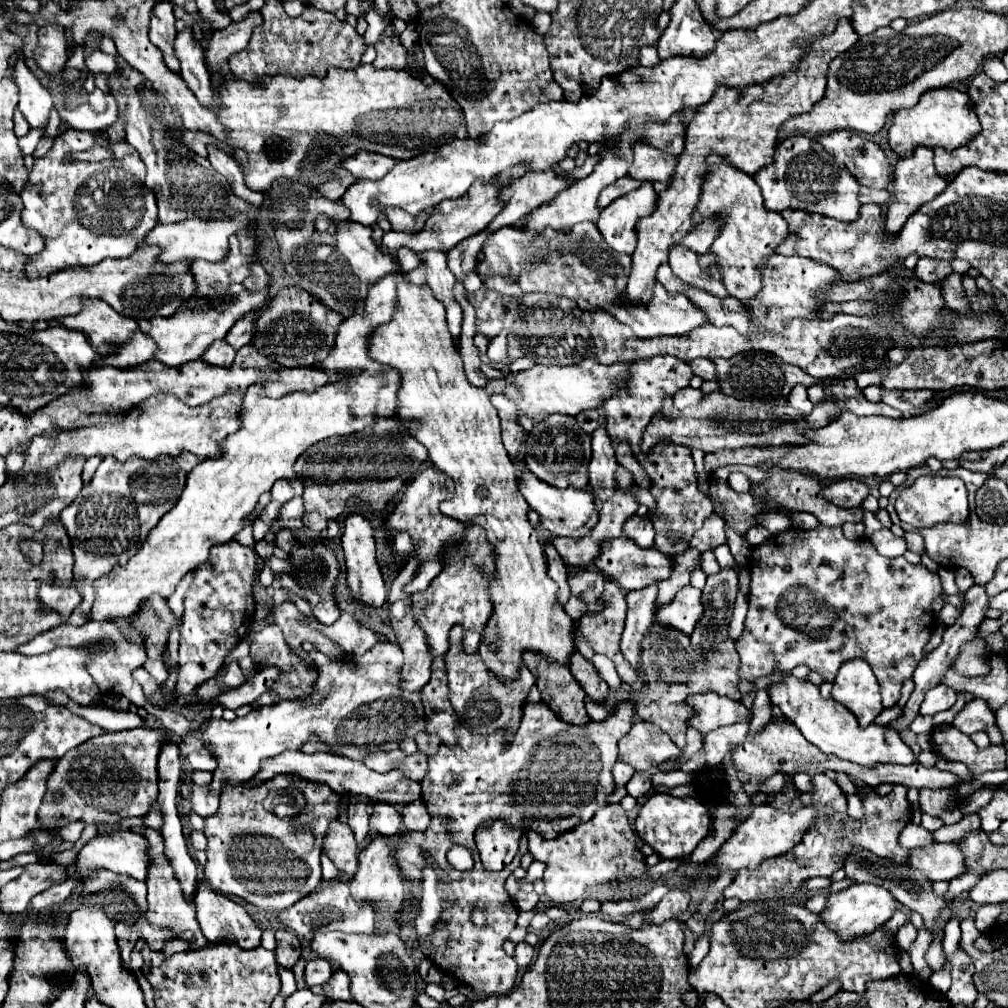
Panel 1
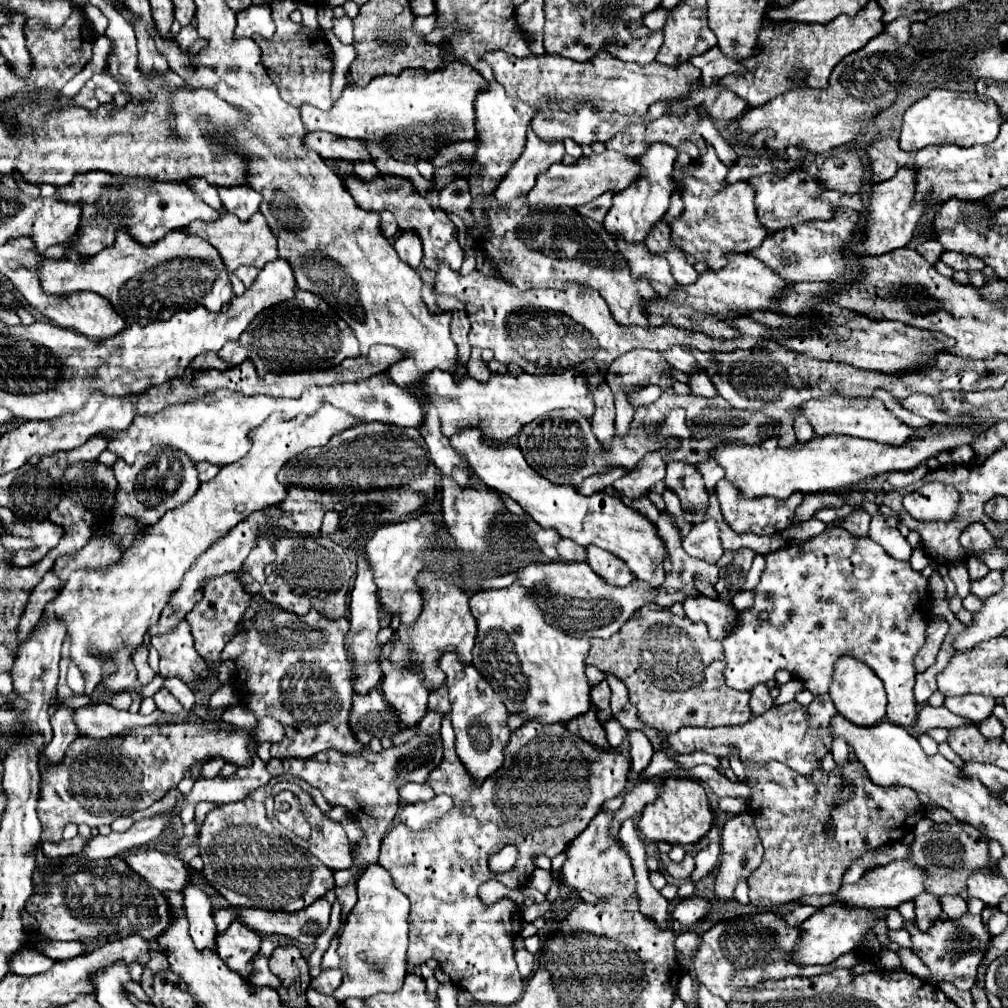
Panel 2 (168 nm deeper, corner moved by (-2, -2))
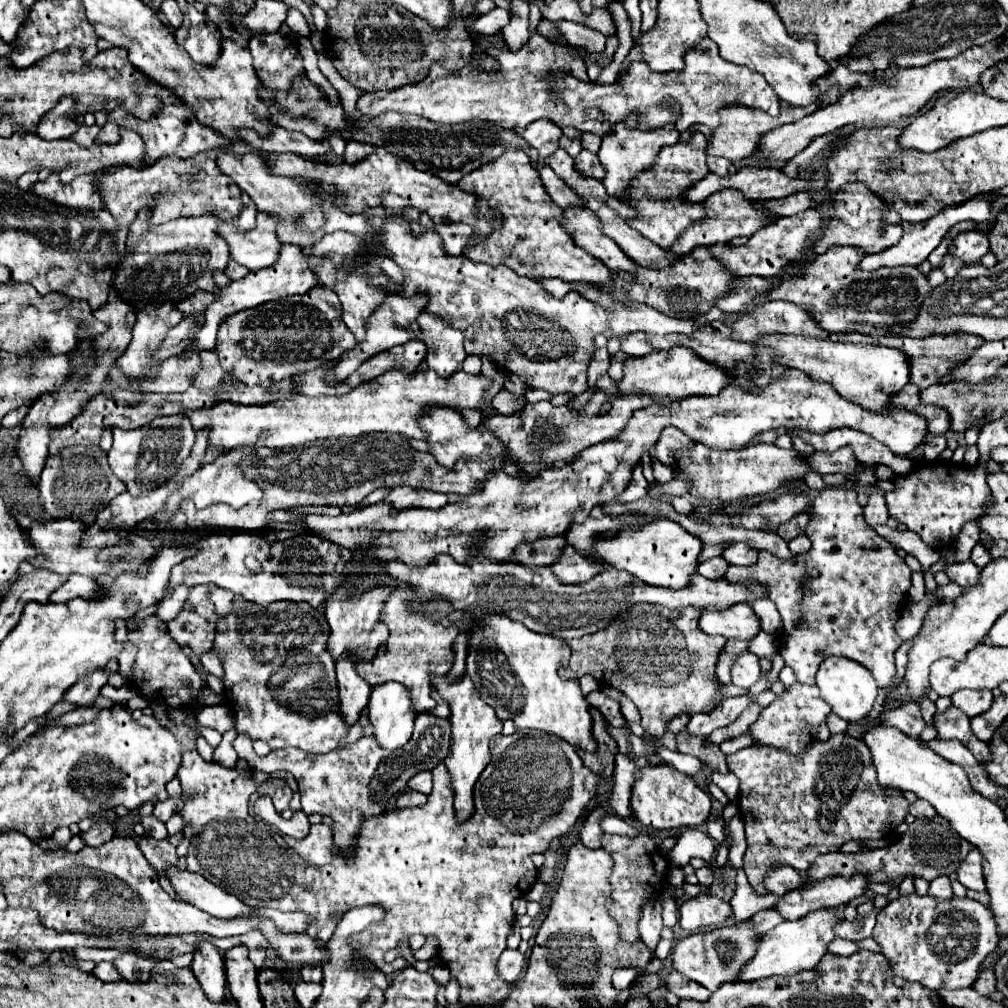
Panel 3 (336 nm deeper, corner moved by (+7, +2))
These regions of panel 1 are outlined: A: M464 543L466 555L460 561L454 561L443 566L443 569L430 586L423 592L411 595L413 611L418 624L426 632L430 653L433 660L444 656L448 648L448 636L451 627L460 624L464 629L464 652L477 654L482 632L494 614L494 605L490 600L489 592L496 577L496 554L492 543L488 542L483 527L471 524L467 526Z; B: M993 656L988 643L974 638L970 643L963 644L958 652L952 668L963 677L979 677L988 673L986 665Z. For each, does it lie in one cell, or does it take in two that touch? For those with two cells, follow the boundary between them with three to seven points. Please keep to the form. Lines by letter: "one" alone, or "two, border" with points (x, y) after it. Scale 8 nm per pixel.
A: one
B: one

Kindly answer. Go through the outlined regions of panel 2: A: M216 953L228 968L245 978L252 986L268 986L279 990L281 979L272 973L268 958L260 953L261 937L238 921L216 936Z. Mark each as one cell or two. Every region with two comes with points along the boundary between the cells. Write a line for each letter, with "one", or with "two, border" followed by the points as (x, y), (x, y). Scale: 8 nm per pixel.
A: two, border (259, 953), (252, 959), (252, 971), (246, 979)

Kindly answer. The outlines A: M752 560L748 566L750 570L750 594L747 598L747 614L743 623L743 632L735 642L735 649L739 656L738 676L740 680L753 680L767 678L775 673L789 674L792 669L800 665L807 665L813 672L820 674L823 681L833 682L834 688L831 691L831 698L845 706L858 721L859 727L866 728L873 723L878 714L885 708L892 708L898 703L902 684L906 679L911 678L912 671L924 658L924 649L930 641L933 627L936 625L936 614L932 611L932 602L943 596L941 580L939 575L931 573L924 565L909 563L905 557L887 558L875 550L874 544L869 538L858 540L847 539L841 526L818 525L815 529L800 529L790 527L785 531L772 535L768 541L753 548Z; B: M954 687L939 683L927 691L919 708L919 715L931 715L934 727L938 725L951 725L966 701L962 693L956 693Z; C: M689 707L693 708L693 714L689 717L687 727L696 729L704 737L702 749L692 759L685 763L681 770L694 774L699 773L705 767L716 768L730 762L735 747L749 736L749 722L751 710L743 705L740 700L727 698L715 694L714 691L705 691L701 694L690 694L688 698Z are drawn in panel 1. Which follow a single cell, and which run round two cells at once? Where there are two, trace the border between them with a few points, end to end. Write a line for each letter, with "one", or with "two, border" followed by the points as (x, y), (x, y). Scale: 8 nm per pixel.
A: two, border (833, 682), (838, 668), (846, 660), (861, 658), (875, 676), (884, 707)
B: two, border (957, 693), (955, 701), (951, 706), (946, 710), (936, 712), (932, 716)
C: two, border (747, 721), (730, 723), (712, 729), (705, 737)

